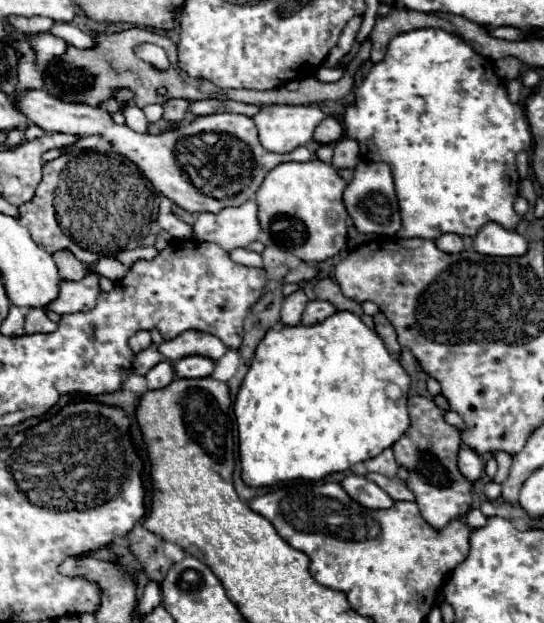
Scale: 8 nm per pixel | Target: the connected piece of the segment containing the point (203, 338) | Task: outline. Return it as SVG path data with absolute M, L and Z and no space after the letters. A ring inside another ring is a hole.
M186 331L172 341L164 341L158 349L162 355L166 355L170 359L200 355L200 357L218 361L226 353L226 347L224 347L224 343L220 343L220 339L216 339L214 335L202 333L202 331Z

